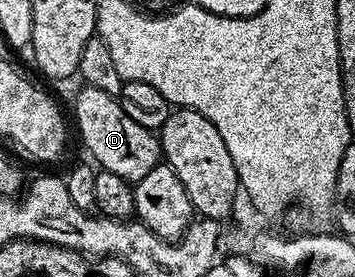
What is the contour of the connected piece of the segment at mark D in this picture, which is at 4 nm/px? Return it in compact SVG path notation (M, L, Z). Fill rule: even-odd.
M94 86L82 88L74 102L74 118L78 121L78 134L87 152L95 158L93 161L101 169L116 172L116 176L128 183L144 180L144 176L163 161L159 135L132 120L115 95Z

